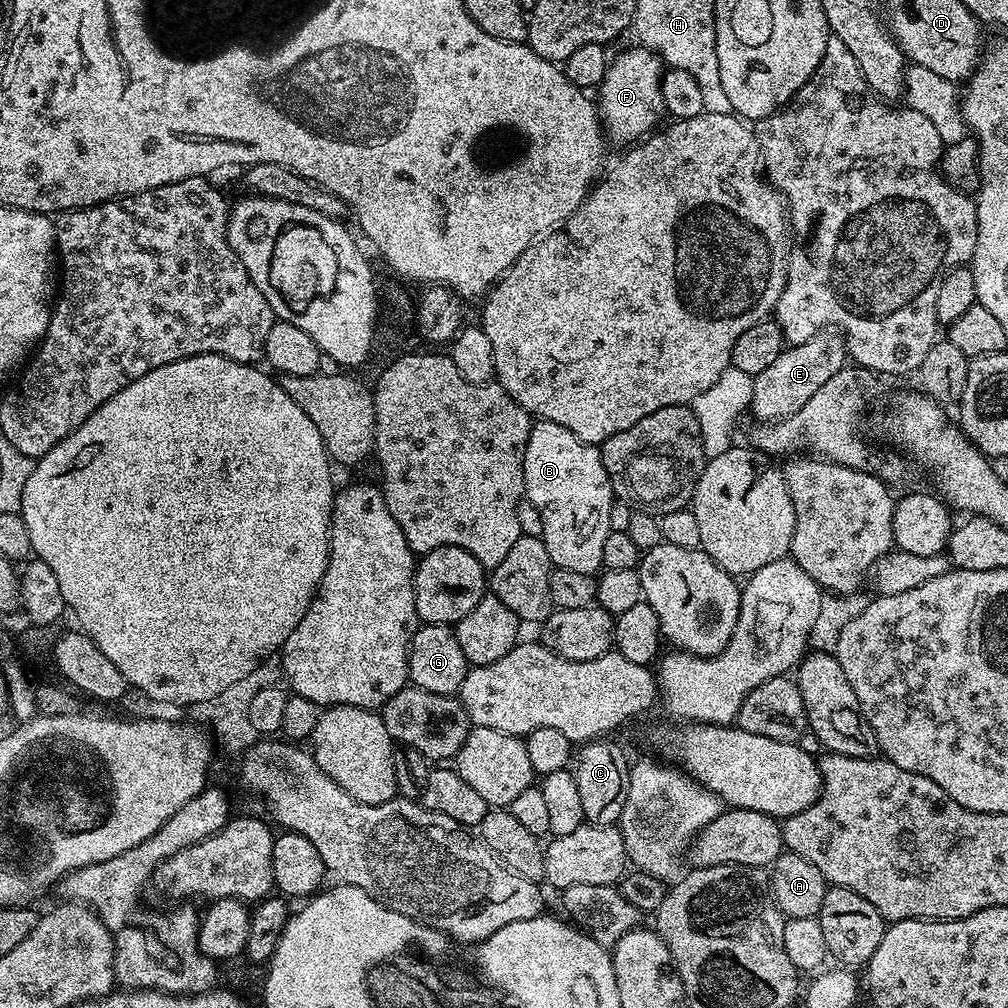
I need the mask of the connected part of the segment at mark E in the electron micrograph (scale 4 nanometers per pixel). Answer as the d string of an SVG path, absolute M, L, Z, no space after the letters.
M825 330L818 332L814 338L810 338L801 344L794 344L785 347L783 352L778 354L778 358L771 362L766 370L752 376L753 380L753 398L750 405L750 412L757 417L760 422L775 422L785 420L788 416L794 415L806 402L810 402L810 397L817 392L821 386L826 386L829 378L834 378L846 366L849 359L848 346L845 337L836 330Z

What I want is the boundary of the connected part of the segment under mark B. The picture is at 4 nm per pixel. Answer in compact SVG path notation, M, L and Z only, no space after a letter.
M537 419L528 430L528 445L526 446L526 454L524 455L524 495L527 503L532 503L533 510L540 515L540 529L538 529L538 532L546 546L546 554L550 554L553 565L557 569L574 570L575 573L586 575L599 573L602 568L602 545L606 543L608 535L613 532L610 526L610 510L614 503L612 479L608 476L606 466L602 466L599 447L595 444L588 444L582 438L578 438L570 430L566 430L566 426L558 426L558 422Z

